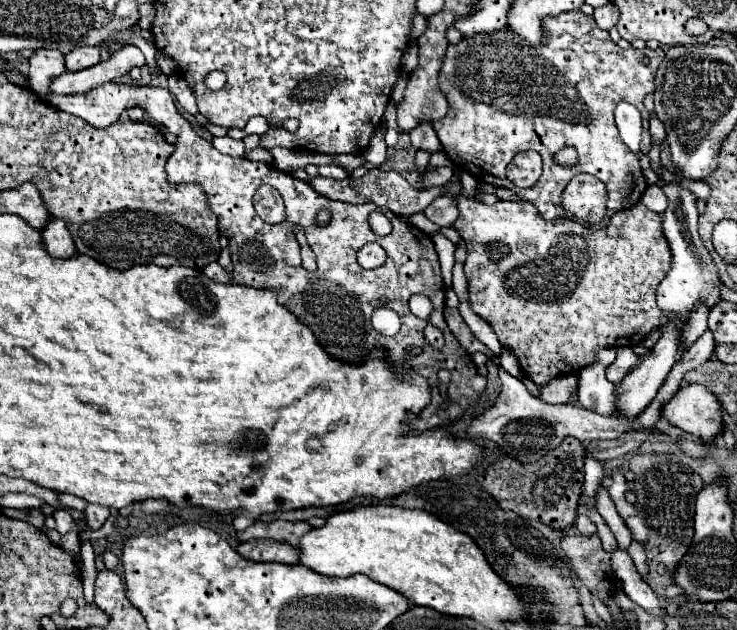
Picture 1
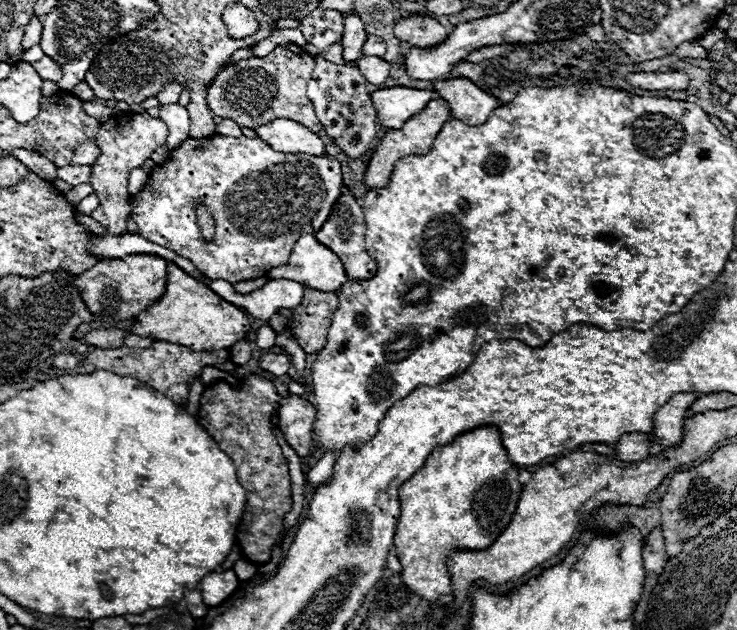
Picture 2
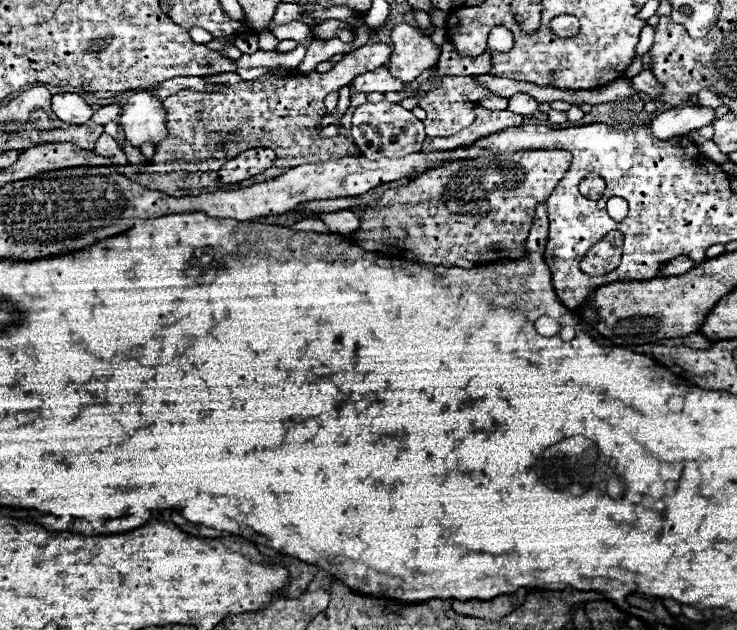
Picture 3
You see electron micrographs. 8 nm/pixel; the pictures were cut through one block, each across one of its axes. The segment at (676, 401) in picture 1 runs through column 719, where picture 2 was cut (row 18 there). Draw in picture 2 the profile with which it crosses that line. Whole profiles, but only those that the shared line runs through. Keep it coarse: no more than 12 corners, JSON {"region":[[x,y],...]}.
{"region":[[410,14],[394,24],[394,36],[430,48],[448,36],[432,16]]}

